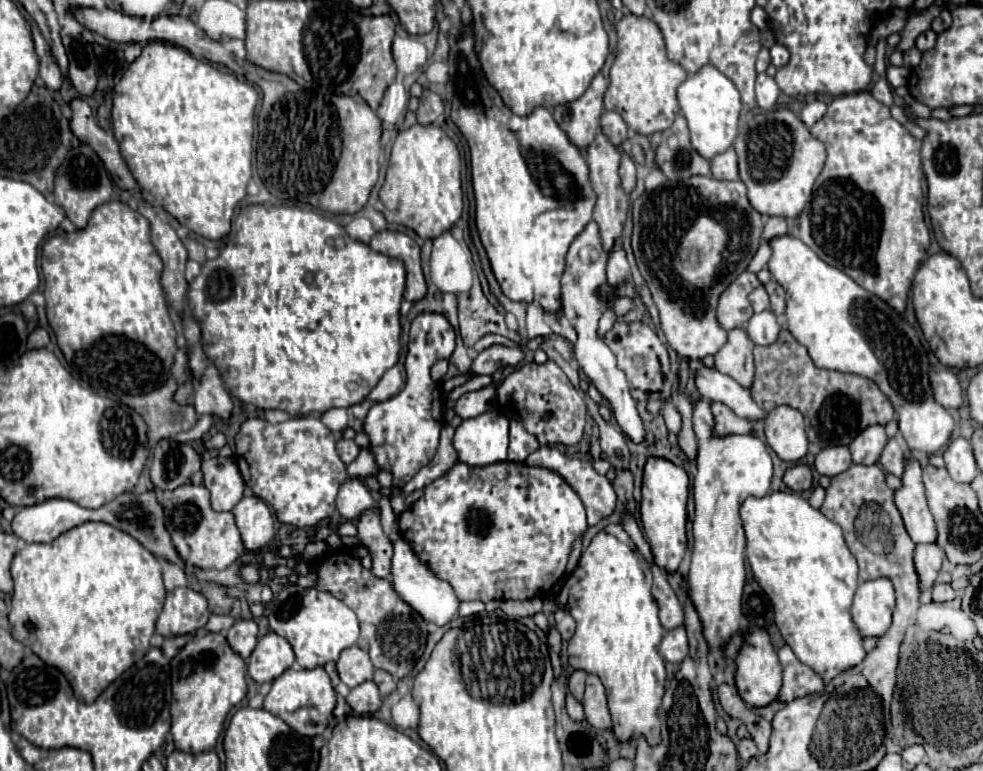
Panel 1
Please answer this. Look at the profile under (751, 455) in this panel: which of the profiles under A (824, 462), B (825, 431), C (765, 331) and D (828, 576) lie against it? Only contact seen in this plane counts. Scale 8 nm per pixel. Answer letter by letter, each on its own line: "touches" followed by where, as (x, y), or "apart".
A: apart
B: apart
C: apart
D: touches (742, 522)

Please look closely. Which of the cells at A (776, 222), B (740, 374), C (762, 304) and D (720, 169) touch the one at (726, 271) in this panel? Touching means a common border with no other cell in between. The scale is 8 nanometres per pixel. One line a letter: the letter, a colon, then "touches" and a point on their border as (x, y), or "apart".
A: touches (763, 228)
B: touches (723, 345)
C: apart
D: touches (724, 179)

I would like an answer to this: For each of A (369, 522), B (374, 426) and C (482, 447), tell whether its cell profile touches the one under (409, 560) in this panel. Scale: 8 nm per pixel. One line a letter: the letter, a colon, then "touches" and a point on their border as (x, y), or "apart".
A: touches (391, 560)
B: apart
C: apart

